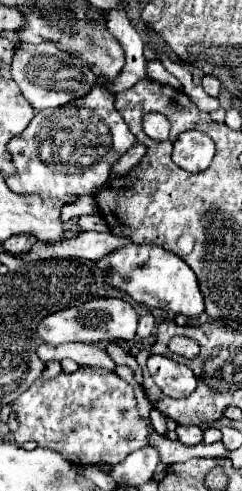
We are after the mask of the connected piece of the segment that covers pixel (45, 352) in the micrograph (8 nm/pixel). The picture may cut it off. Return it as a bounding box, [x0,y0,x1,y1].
[37,344,115,368]

